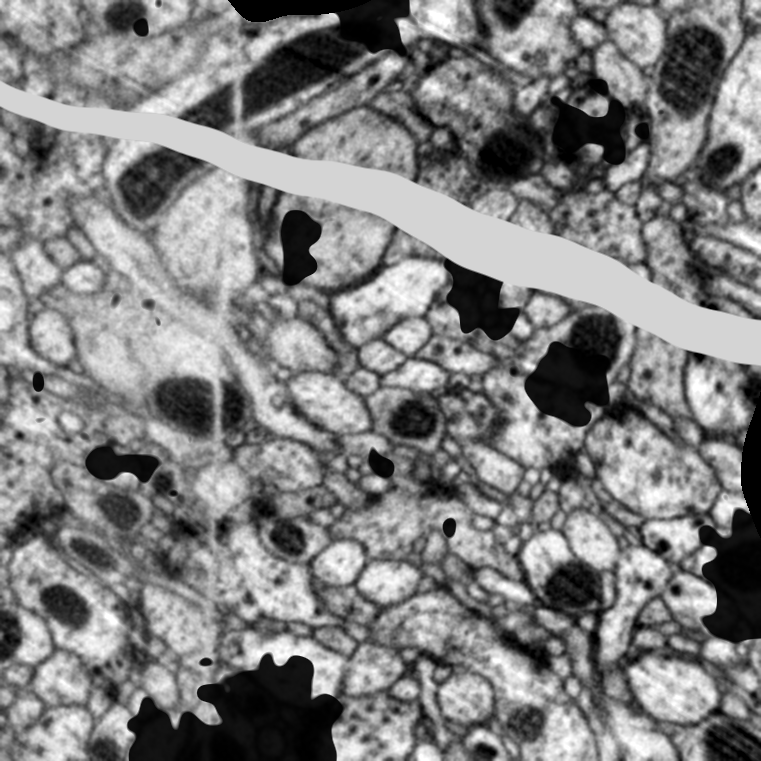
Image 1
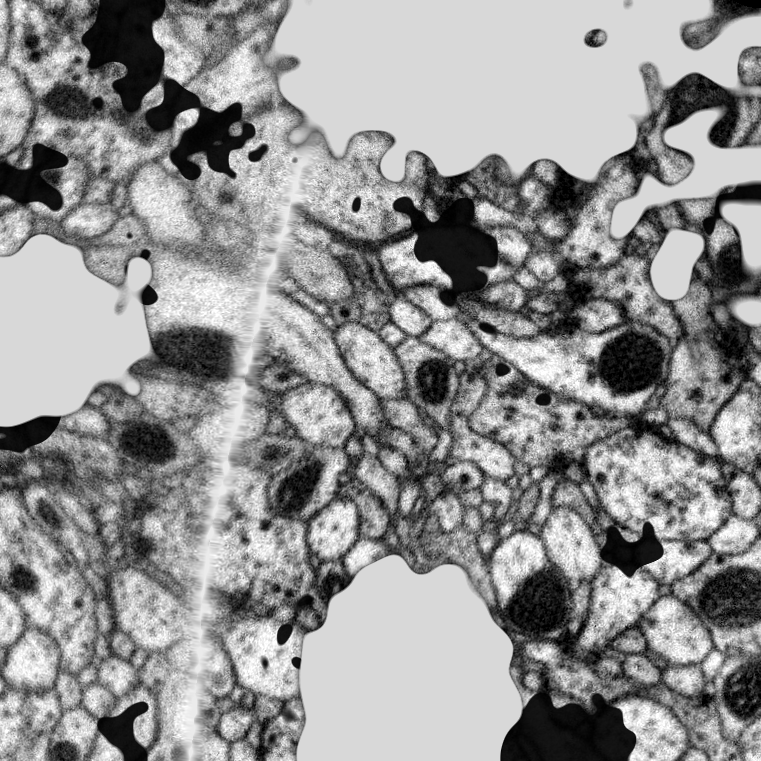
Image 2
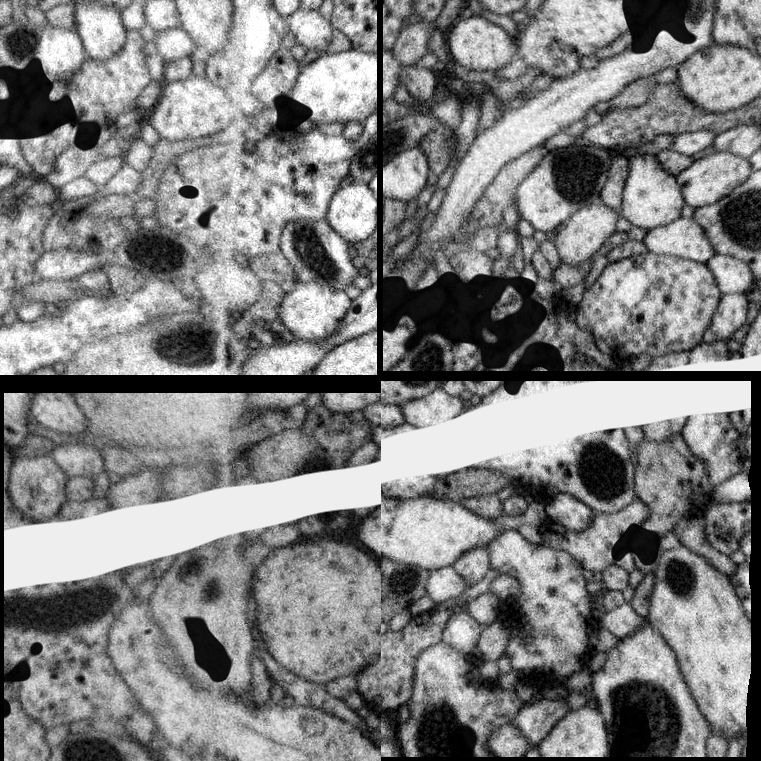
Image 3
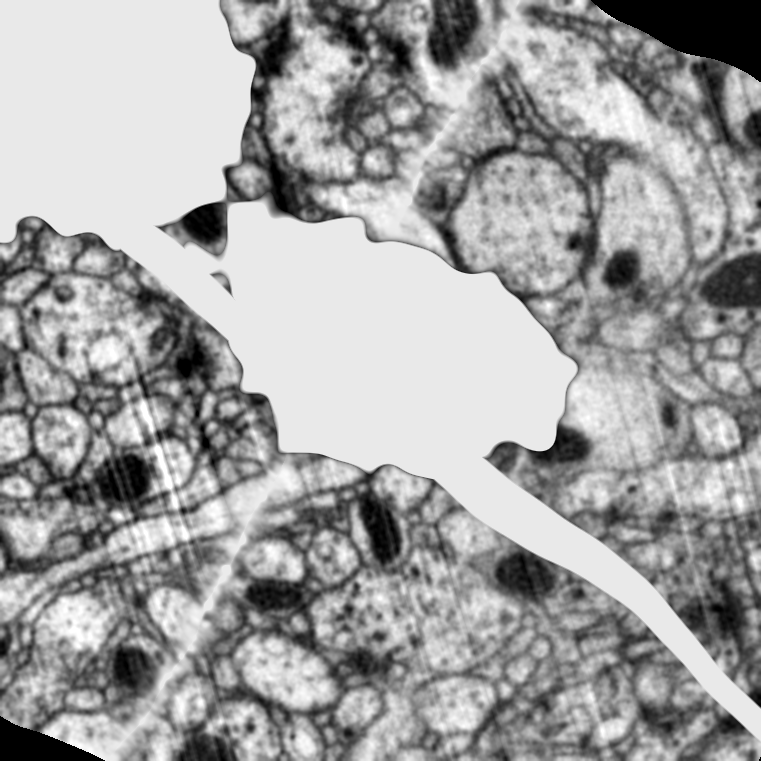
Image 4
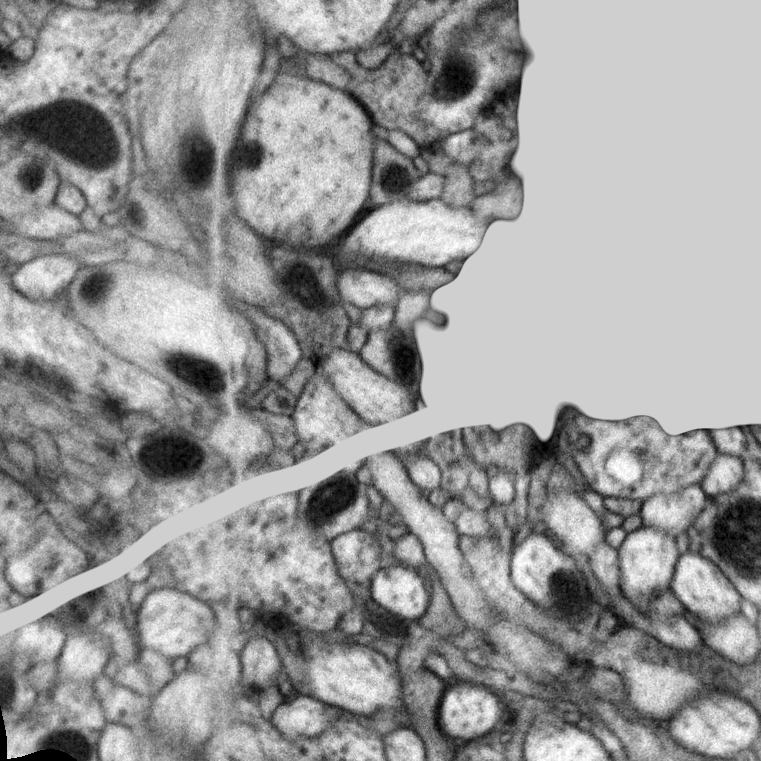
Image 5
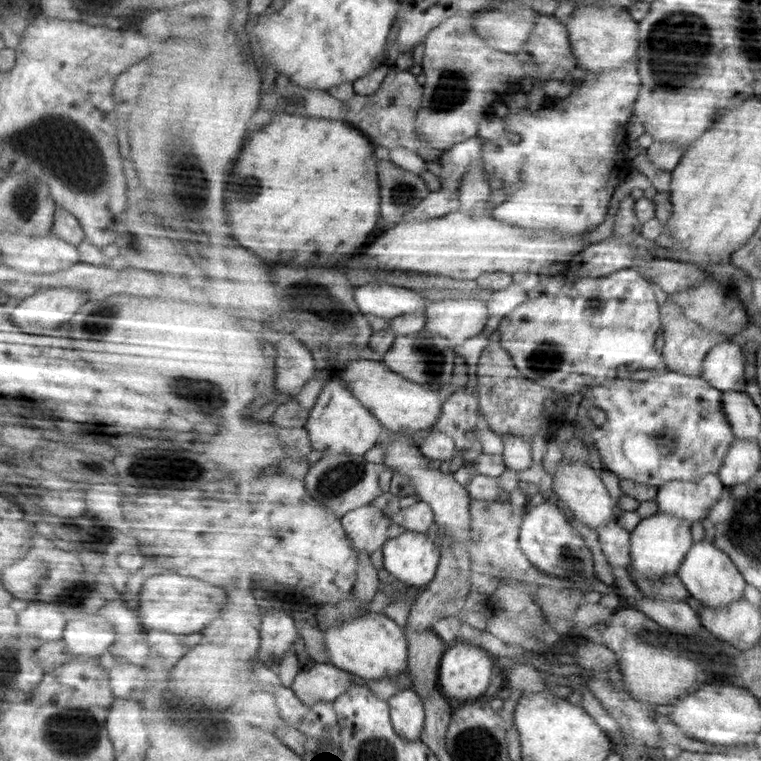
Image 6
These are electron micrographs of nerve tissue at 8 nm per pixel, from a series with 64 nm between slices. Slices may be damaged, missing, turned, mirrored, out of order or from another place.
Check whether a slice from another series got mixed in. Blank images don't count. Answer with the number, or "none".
none

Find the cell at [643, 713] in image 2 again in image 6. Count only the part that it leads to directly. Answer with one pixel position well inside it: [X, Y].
[720, 715]

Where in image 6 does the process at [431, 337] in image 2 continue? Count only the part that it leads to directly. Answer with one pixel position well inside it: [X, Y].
[460, 319]

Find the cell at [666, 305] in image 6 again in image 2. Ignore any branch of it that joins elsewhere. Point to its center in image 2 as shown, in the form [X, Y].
[687, 433]

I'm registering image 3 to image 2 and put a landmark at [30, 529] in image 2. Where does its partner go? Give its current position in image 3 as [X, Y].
[67, 137]

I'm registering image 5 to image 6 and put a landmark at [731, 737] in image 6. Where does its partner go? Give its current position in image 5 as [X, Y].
[732, 751]

